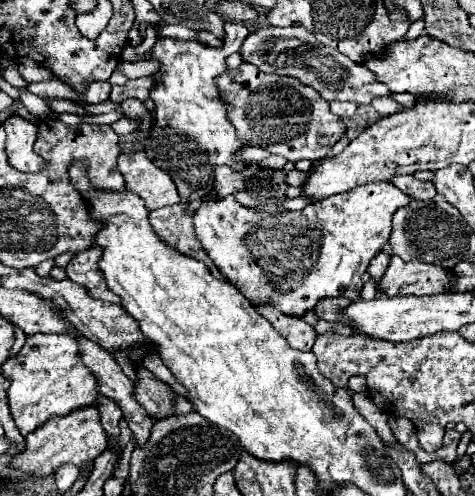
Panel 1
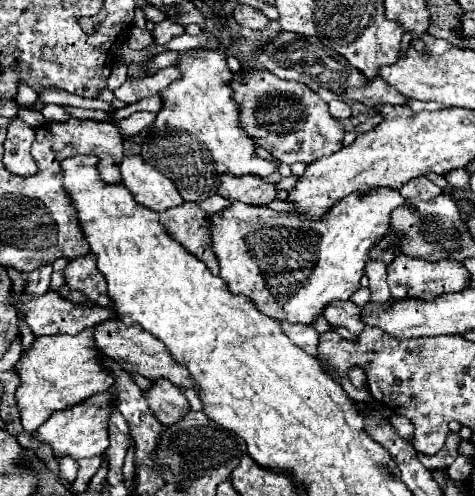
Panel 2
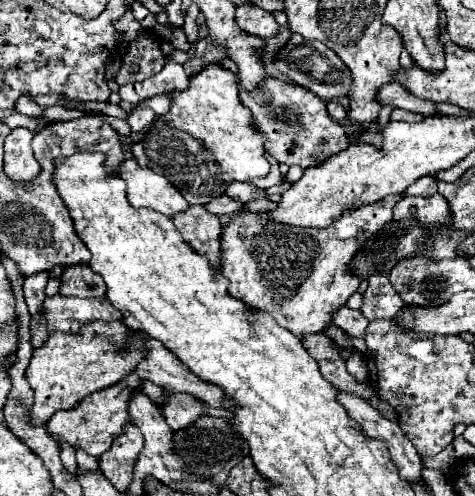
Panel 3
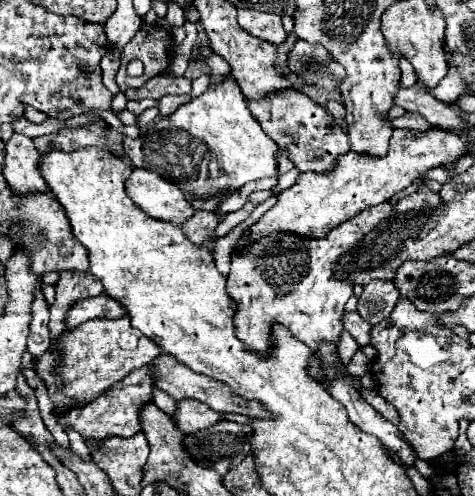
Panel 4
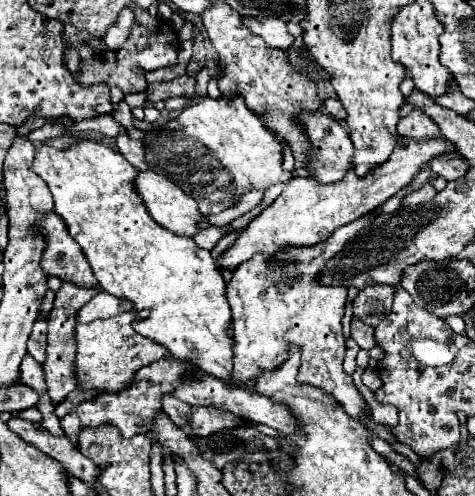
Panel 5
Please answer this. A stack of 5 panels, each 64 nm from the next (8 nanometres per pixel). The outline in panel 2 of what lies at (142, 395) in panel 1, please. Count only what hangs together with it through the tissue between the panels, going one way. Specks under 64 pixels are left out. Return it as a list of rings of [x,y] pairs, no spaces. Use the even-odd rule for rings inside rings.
[[[152,380],[152,386],[142,394],[160,424],[174,424],[184,412],[190,410],[188,400],[170,380]]]

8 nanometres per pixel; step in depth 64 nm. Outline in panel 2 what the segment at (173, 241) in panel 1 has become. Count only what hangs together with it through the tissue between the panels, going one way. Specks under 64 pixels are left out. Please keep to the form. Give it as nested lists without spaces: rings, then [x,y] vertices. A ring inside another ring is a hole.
[[[184,202],[176,208],[160,212],[158,216],[160,222],[166,226],[170,238],[174,238],[190,254],[202,260],[212,274],[218,274],[216,258],[212,256],[212,248],[208,248],[208,238],[204,236],[204,210],[200,210],[194,202]]]

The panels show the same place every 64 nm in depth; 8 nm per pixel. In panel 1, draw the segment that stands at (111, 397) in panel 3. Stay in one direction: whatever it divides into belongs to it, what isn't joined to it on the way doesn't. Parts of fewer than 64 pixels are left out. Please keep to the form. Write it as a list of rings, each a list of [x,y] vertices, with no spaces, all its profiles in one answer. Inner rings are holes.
[[[94,404],[78,408],[70,412],[68,416],[58,416],[42,424],[38,430],[34,430],[30,436],[26,436],[26,448],[12,456],[12,468],[22,470],[24,474],[30,474],[34,478],[44,478],[56,474],[56,470],[64,464],[82,466],[84,462],[94,460],[106,450],[106,432],[100,426],[100,414]]]

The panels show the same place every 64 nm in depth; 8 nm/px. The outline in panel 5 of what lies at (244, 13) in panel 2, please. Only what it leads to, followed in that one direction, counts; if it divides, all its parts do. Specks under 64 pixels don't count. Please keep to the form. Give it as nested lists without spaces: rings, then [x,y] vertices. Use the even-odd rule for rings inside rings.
[[[242,16],[242,24],[258,34],[266,44],[272,48],[290,48],[294,42],[294,36],[286,30],[286,22],[280,18],[270,18],[270,16]]]

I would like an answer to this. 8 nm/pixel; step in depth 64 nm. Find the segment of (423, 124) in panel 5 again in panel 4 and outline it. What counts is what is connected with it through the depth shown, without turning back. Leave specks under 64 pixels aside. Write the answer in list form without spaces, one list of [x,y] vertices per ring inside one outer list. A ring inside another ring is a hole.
[[[408,112],[398,118],[392,118],[390,122],[396,128],[428,128],[428,120],[424,120],[422,116],[416,116],[416,114],[408,114]]]

